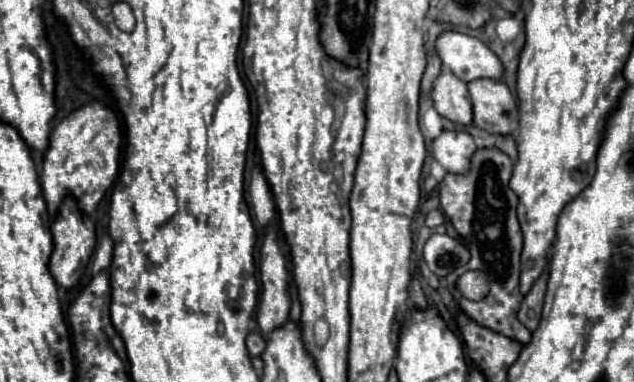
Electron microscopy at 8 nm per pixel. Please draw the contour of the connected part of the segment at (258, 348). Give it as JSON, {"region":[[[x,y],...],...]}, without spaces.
{"region":[[[249,332],[247,336],[247,350],[251,356],[261,356],[261,352],[265,350],[265,340],[259,332]]]}

